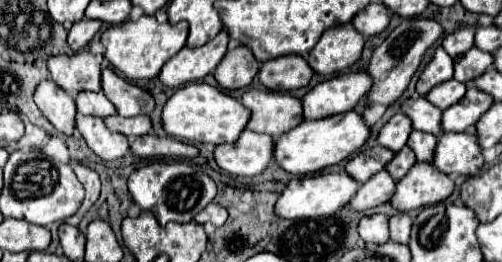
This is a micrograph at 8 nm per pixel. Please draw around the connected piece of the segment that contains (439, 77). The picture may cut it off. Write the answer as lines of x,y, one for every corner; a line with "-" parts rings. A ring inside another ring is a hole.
436,48
436,54
432,58
432,62
426,66
426,70
420,74
420,80
416,84
416,92
420,96
426,96
434,86
446,82
452,78
454,74
454,68
452,68
454,60
442,50
442,48

